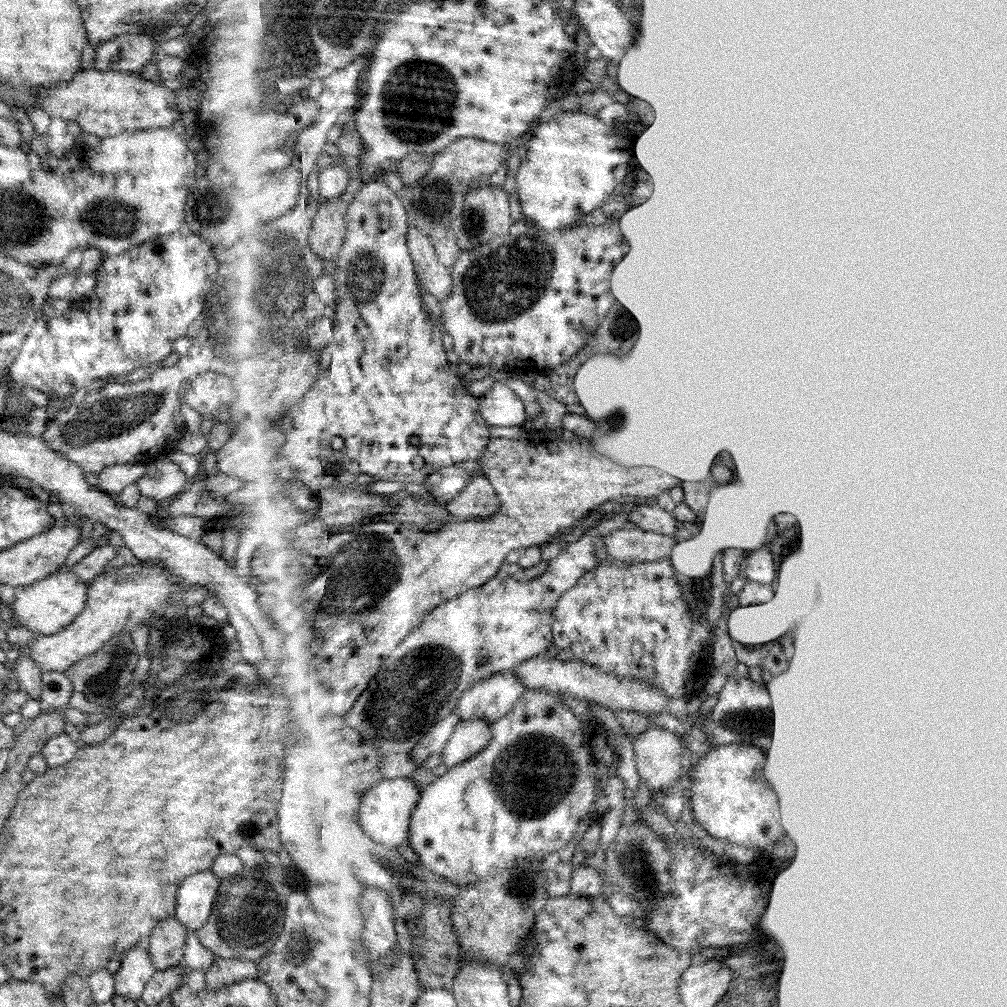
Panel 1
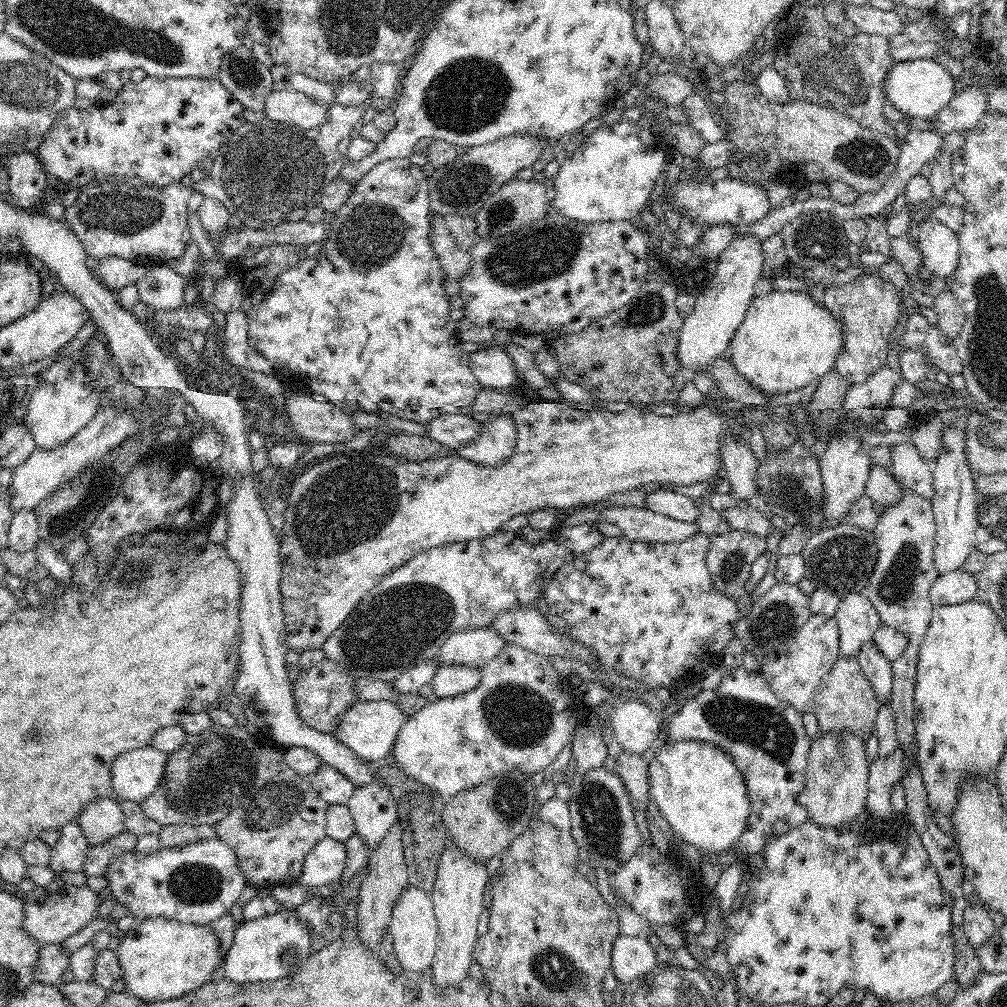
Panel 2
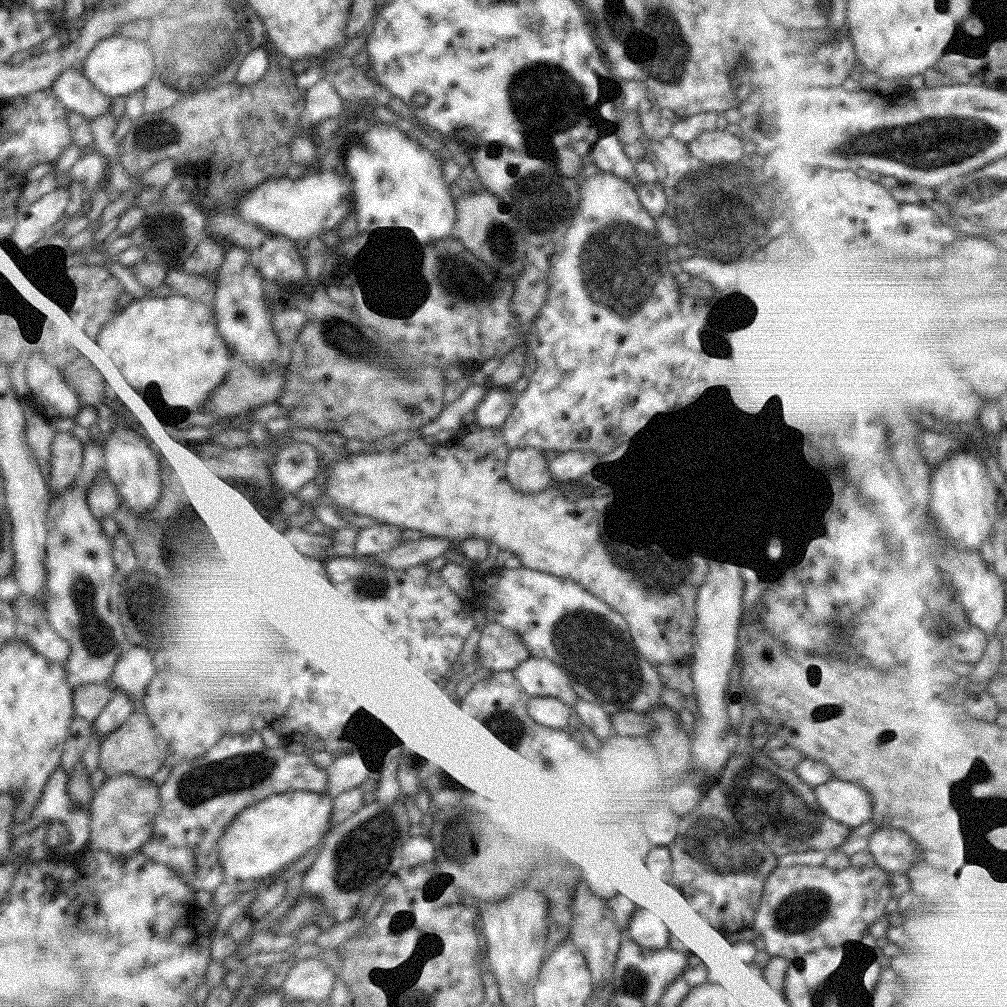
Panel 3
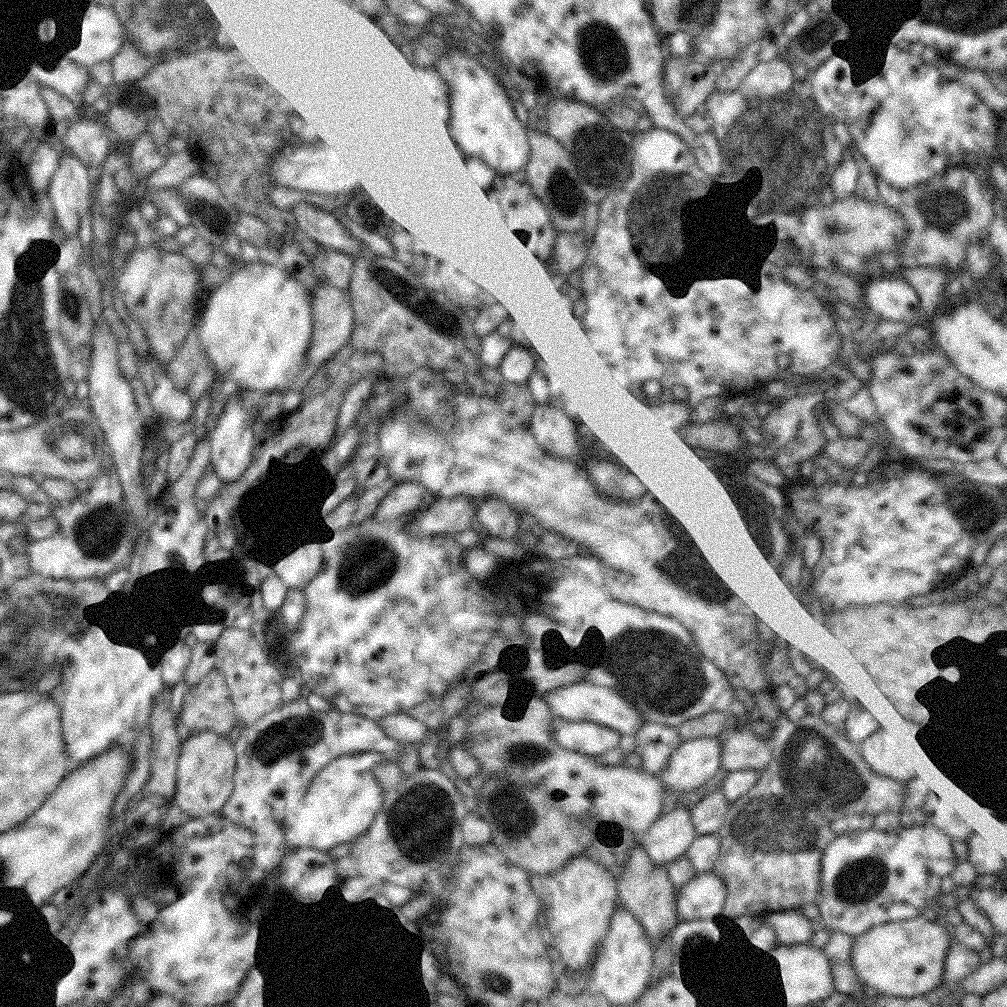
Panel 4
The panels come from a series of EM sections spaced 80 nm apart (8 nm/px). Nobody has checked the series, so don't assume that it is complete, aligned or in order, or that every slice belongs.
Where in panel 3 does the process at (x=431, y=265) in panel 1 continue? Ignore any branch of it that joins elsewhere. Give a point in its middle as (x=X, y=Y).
(x=527, y=300)

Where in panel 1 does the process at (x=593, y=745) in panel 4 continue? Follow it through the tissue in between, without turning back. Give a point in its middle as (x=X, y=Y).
(x=469, y=737)

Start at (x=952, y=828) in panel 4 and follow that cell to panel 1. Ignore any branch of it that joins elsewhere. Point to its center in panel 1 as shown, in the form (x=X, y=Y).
(x=167, y=944)

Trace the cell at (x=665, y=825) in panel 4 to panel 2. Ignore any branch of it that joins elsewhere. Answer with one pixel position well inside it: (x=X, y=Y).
(x=374, y=811)

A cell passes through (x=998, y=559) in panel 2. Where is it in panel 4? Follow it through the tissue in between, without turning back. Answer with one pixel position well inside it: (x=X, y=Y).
(x=24, y=618)

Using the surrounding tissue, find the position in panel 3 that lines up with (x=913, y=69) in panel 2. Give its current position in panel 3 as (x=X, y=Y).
(x=122, y=44)

